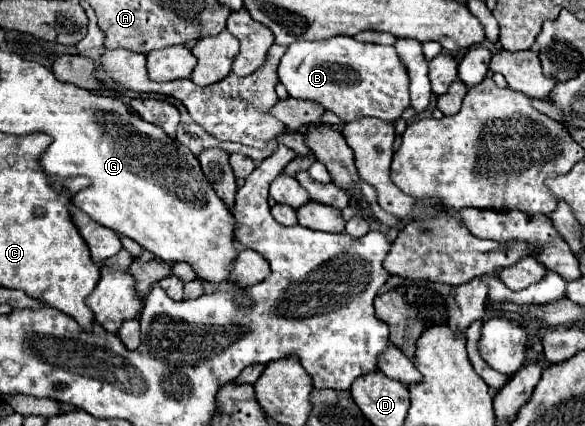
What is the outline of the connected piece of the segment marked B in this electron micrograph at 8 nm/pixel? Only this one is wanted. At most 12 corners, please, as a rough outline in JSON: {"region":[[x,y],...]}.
{"region":[[295,41],[279,81],[345,123],[409,107],[395,47]]}

